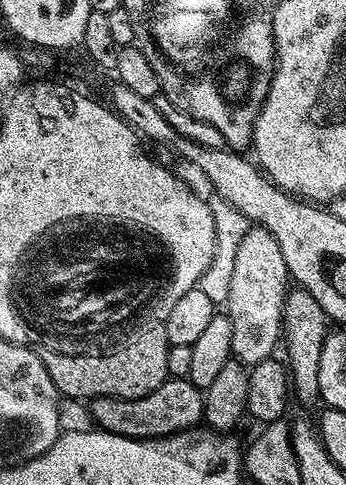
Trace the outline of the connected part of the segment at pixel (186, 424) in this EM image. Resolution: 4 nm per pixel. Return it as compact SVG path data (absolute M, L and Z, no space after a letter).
M169 378L154 392L141 398L94 398L91 399L90 409L93 423L99 429L109 430L111 434L126 436L127 438L165 438L183 430L190 430L201 425L204 416L205 391L199 390L187 378Z

